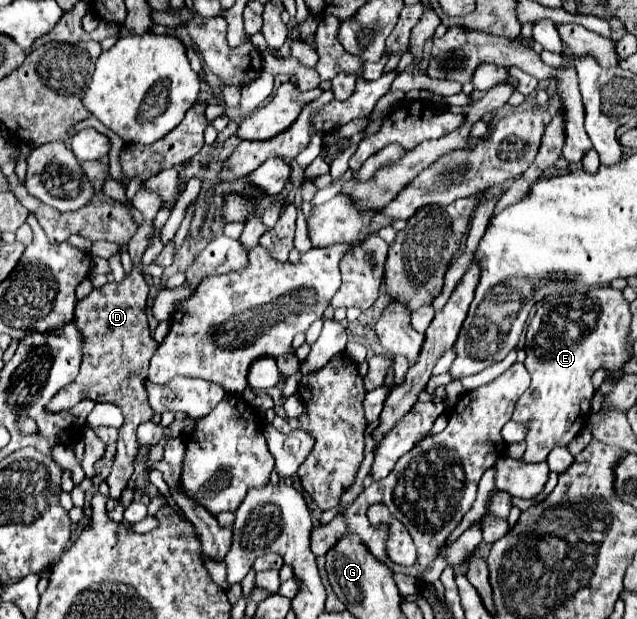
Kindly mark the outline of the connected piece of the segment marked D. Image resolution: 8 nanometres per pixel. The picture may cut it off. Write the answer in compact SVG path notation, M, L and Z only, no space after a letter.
M134 267L132 275L126 275L126 279L120 285L104 285L102 289L94 289L86 299L76 303L74 321L80 329L80 335L84 337L80 375L72 385L56 393L54 399L48 403L50 411L70 409L82 399L92 399L96 403L114 403L122 409L124 425L118 429L118 451L110 475L106 479L110 485L112 499L120 499L120 493L128 487L128 481L134 473L132 463L138 455L138 425L154 417L154 411L148 403L146 383L148 365L154 351L158 349L158 343L152 339L148 329L146 297L148 285L138 267Z

